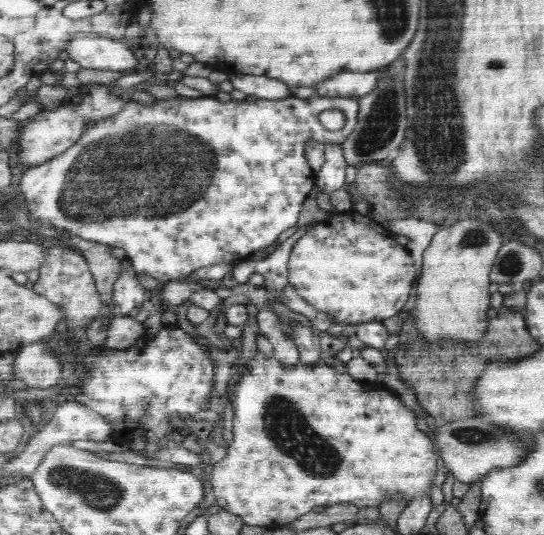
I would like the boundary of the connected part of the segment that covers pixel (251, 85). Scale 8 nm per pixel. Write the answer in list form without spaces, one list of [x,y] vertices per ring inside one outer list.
[[[229,72],[229,80],[234,89],[247,96],[262,100],[282,100],[290,96],[290,86],[274,78]]]

